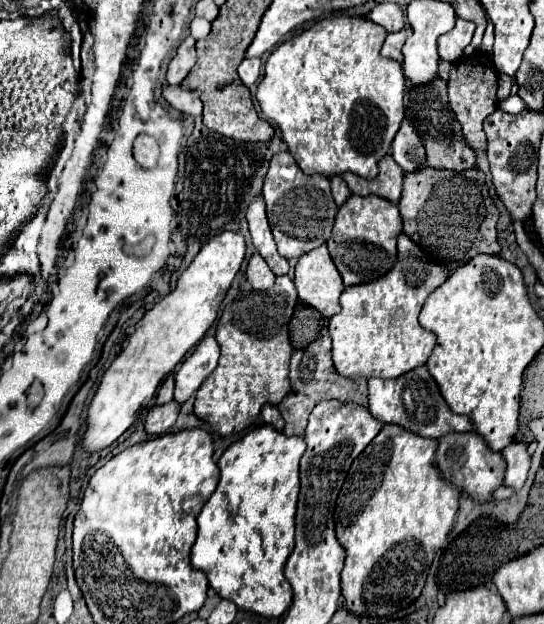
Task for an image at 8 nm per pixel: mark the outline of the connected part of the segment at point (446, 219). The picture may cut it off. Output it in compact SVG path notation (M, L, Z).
M424 166L410 174L404 174L404 192L398 202L404 232L418 242L432 258L438 258L450 266L460 266L472 260L476 254L498 254L496 222L498 210L486 188L486 178L478 168L450 172Z

